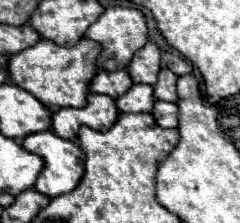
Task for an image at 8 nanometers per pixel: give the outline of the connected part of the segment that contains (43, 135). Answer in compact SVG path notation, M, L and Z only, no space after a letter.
M46 130L46 132L36 132L36 134L26 136L22 140L22 148L26 148L26 152L32 152L44 160L44 168L38 174L34 190L38 190L40 194L44 194L48 198L54 198L54 196L72 192L78 186L78 182L84 174L84 154L72 140L64 140L64 138L56 136L52 130Z

